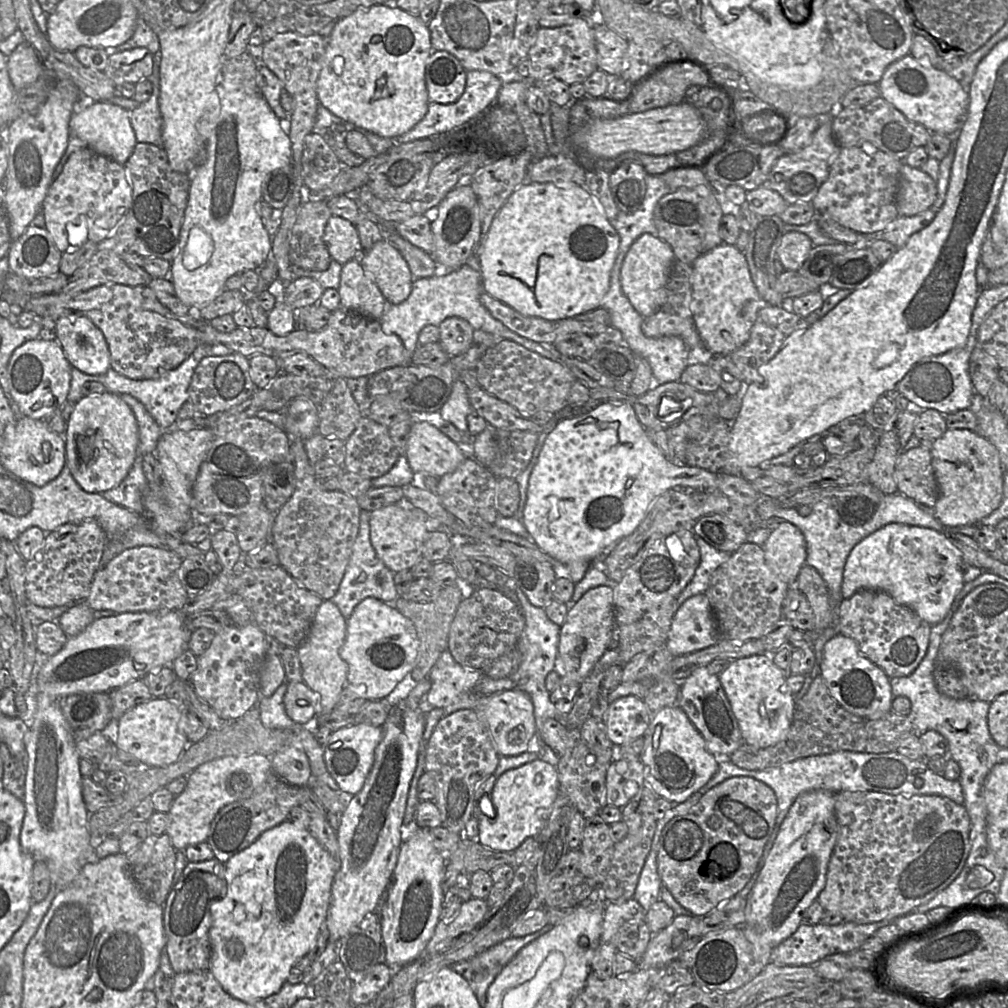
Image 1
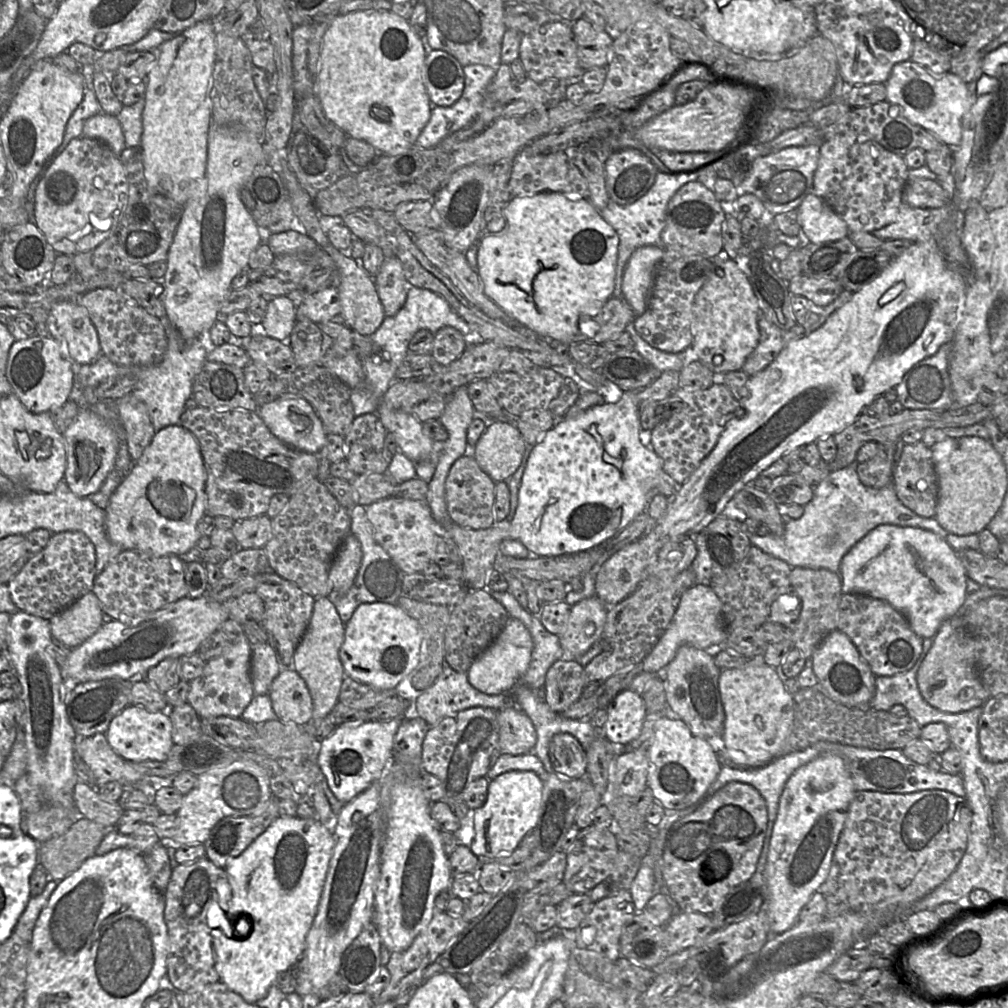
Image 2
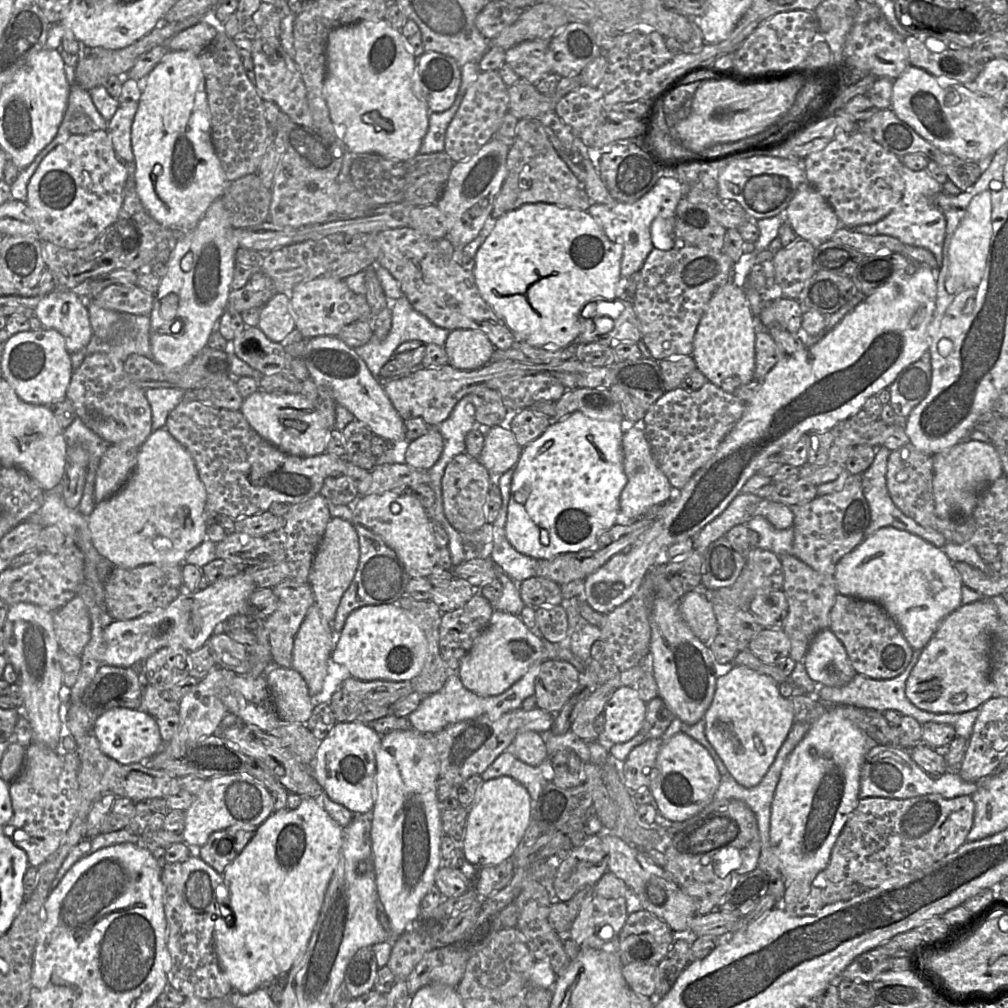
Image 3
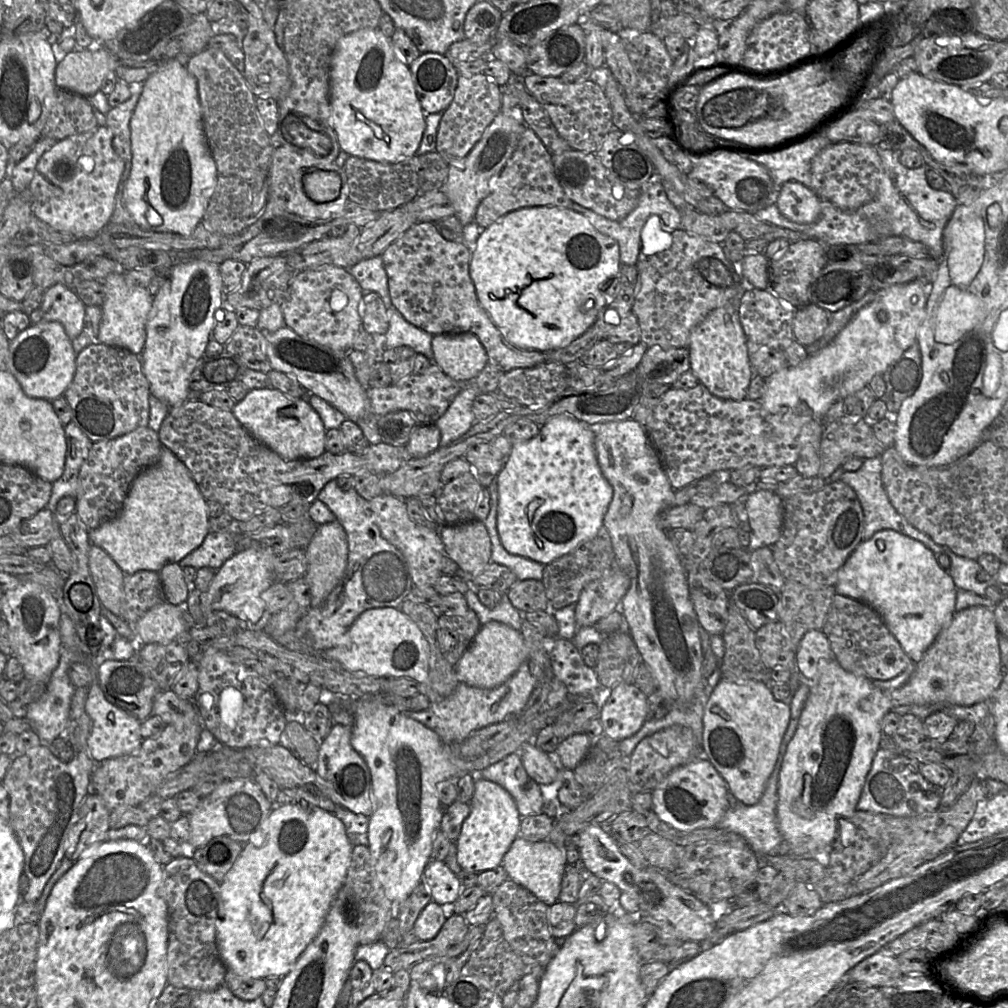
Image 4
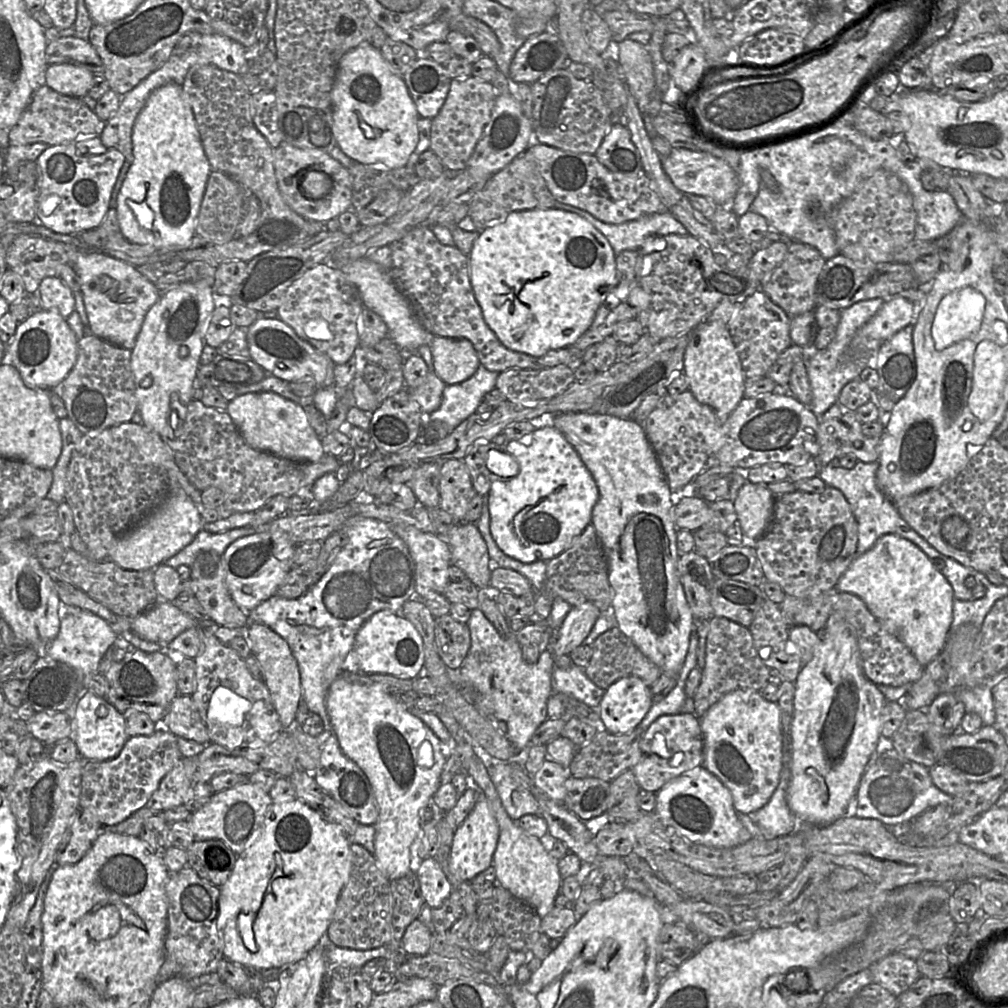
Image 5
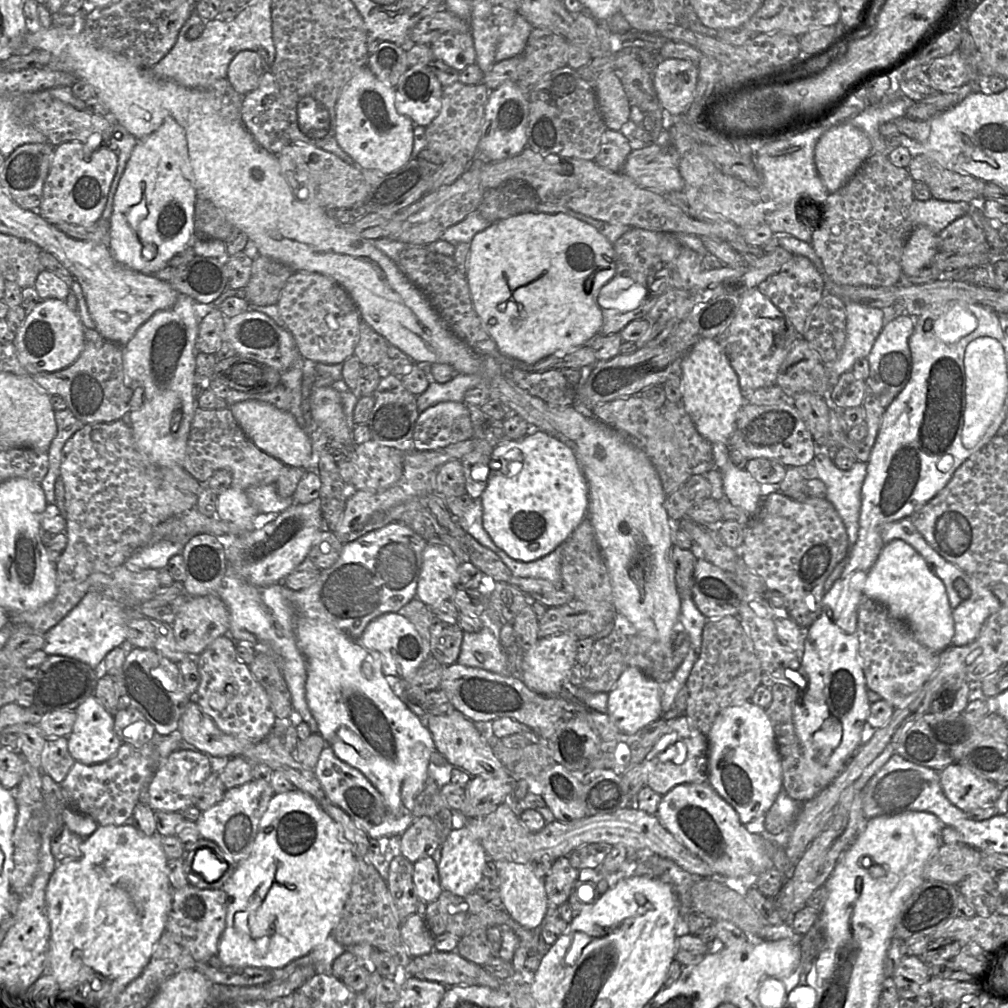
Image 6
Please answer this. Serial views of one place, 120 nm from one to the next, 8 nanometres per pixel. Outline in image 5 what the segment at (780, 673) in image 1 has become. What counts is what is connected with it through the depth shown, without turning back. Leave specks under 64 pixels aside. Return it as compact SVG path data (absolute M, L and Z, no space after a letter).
M737 689L713 704L699 721L704 738L703 765L729 789L734 809L750 814L765 806L779 784L783 765L781 711L777 702L767 701L754 689Z

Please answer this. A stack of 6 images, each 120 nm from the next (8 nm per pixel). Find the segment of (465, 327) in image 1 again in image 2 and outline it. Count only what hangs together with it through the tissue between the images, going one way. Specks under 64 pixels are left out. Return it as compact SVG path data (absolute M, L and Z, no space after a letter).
M446 326L435 333L430 353L438 364L448 365L462 354L466 346L467 338L457 329Z

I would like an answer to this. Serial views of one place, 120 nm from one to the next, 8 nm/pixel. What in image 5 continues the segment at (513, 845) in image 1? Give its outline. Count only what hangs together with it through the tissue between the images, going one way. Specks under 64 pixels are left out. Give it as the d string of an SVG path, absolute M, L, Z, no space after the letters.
M480 792L475 807L464 822L454 831L449 861L450 872L458 880L470 882L474 877L492 865L498 839L498 823L492 814L487 798Z

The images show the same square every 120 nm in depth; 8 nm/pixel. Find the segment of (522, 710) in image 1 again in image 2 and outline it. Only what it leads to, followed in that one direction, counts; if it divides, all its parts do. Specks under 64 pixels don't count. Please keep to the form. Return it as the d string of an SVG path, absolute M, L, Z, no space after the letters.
M516 706L497 711L501 753L522 755L533 752L537 733L529 716Z

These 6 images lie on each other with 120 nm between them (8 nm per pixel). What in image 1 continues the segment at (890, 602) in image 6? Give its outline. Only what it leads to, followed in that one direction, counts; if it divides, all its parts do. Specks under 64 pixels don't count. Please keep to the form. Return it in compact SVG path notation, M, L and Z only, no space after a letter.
M889 523L863 538L853 547L844 566L841 595L845 599L859 590L885 592L897 604L910 608L932 626L942 621L950 610L956 595L964 585L963 572L962 559L952 548L945 531L917 525Z

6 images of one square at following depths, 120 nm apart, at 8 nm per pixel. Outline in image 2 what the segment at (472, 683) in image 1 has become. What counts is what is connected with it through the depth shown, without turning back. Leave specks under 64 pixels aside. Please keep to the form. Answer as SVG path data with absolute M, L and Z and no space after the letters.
M444 660L442 672L435 682L427 689L414 696L414 708L417 716L424 719L430 726L439 723L446 717L453 717L458 712L472 707L483 707L501 710L506 706L514 706L510 703L507 693L489 695L475 689L468 681L467 673L457 672Z

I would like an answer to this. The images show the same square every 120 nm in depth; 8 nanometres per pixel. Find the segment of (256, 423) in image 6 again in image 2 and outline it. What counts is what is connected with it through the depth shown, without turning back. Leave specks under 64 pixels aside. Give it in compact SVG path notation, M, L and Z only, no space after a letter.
M284 395L257 408L256 412L271 433L284 444L310 454L318 453L326 444L322 422L311 404L301 396Z

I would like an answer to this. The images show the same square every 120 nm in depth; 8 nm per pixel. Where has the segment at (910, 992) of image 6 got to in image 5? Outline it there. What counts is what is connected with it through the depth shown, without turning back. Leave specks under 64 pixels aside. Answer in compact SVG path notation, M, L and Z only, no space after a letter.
M897 953L880 959L870 970L873 983L881 985L896 998L921 977L916 960Z

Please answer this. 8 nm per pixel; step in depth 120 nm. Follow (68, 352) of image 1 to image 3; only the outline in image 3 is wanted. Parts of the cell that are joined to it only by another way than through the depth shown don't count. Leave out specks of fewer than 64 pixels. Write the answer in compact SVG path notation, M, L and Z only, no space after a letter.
M55 289L46 294L34 307L34 312L43 328L55 329L62 334L70 354L86 347L93 336L86 300L68 289Z

